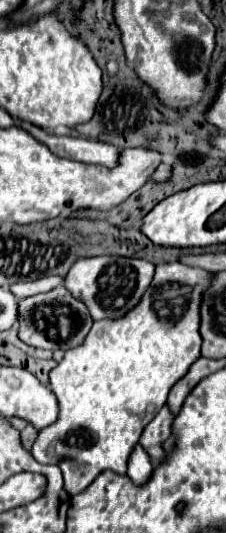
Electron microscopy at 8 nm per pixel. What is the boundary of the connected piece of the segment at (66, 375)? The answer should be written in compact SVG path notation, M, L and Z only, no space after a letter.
M180 262L158 264L140 306L130 310L124 318L94 322L84 344L70 348L62 362L50 370L50 390L58 398L60 414L52 426L38 432L32 456L40 464L56 464L62 470L68 494L80 494L102 470L112 470L116 474L126 472L128 454L138 444L142 430L158 414L170 388L188 372L190 364L200 358L200 298L210 284L208 276L206 270Z

